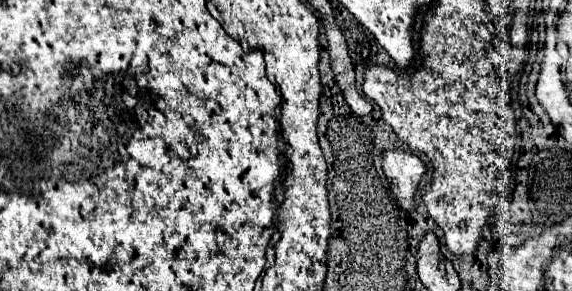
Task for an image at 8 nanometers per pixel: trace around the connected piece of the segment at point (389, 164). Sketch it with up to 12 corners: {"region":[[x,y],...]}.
{"region":[[385,152],[383,170],[401,208],[415,208],[427,170],[415,154]]}

